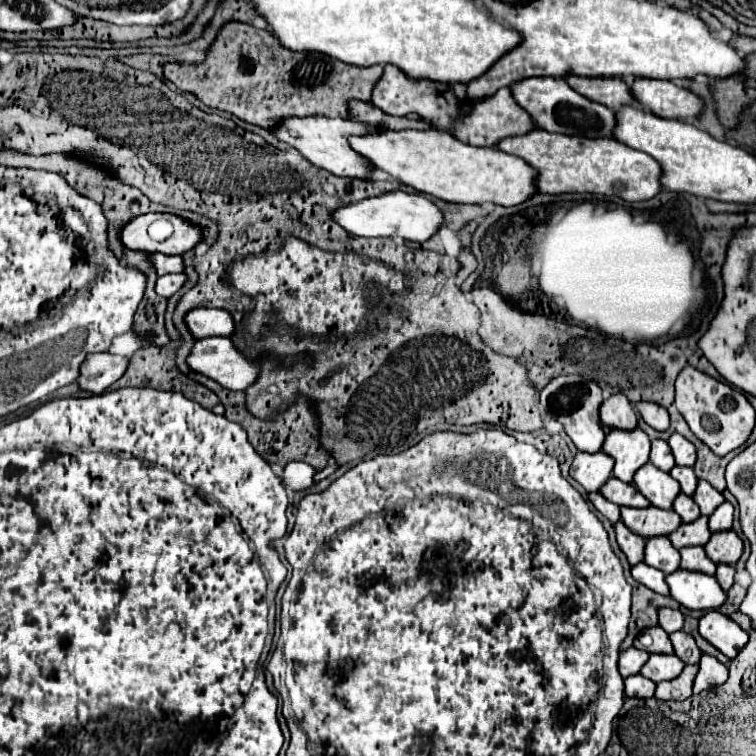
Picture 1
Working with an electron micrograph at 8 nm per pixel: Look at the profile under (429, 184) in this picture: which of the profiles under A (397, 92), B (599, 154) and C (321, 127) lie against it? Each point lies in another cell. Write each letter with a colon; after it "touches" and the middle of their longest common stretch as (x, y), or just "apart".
A: touches (461, 140)
B: touches (525, 161)
C: touches (357, 150)

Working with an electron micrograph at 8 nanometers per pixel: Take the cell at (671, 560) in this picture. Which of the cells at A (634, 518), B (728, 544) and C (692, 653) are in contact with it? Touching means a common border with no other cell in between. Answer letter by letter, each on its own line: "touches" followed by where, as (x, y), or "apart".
A: touches (657, 536)
B: apart
C: apart

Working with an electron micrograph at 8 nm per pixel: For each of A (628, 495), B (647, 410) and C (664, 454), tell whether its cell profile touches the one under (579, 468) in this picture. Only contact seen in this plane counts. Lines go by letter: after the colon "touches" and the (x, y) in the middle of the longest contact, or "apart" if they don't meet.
A: touches (604, 485)
B: apart
C: apart

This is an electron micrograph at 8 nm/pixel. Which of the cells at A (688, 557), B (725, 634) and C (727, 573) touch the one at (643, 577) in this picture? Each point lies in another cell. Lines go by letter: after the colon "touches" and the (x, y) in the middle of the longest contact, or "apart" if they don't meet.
A: apart
B: apart
C: apart

